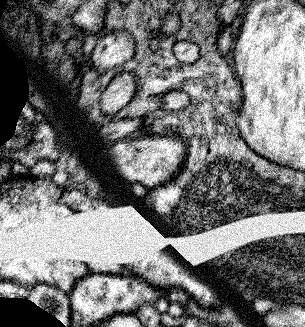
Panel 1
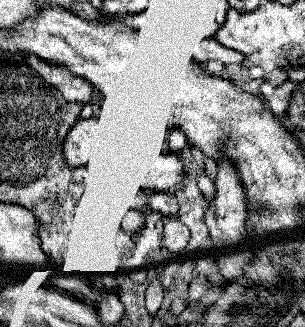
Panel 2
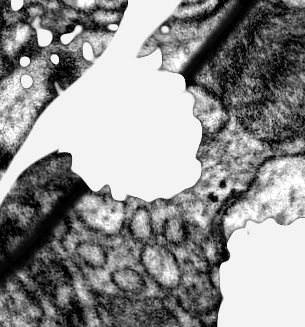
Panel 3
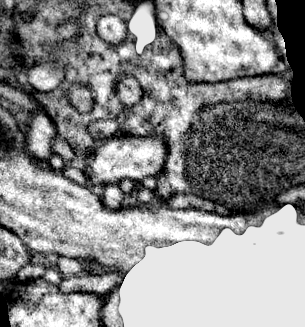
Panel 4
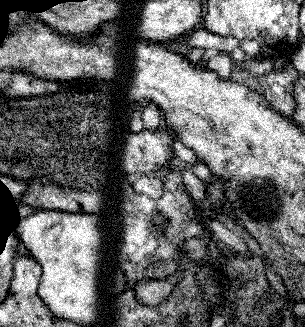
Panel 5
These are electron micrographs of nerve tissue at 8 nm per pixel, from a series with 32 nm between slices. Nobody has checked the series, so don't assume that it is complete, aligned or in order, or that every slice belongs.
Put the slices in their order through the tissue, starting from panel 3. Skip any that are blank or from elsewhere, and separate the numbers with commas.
3, 2, 1, 4, 5

